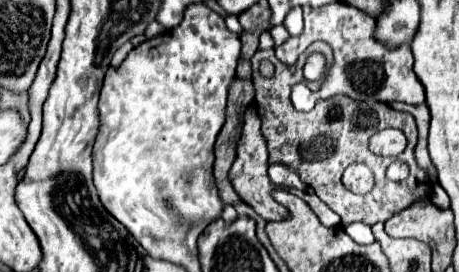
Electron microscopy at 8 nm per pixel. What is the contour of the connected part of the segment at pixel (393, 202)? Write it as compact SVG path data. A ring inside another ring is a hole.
M324 41L312 43L308 51L304 51L294 65L280 63L274 55L274 49L258 49L252 57L252 69L254 69L254 87L256 87L256 105L258 105L258 115L262 119L262 133L268 143L268 153L270 153L270 163L286 163L290 169L298 171L302 181L310 185L316 195L342 219L342 227L362 221L366 225L374 225L378 221L386 221L390 215L414 205L416 201L422 201L422 197L430 197L430 179L424 169L418 169L416 159L414 159L414 147L418 139L418 129L414 123L414 117L410 113L400 113L394 111L386 103L368 103L368 101L354 101L346 95L338 95L326 101L318 101L316 107L308 113L298 113L292 103L290 103L290 89L294 83L300 83L304 79L302 67L310 51L320 51L326 55L326 59L334 61L330 45ZM262 59L268 59L274 63L276 71L272 77L262 77L258 71L258 65ZM394 127L400 129L408 145L406 149L398 155L400 161L408 163L410 175L408 179L394 183L386 179L386 167L394 161L392 157L382 157L374 155L368 149L368 139L372 133ZM352 163L364 163L372 169L374 173L374 189L366 195L356 195L348 191L342 185L342 171L352 165Z

